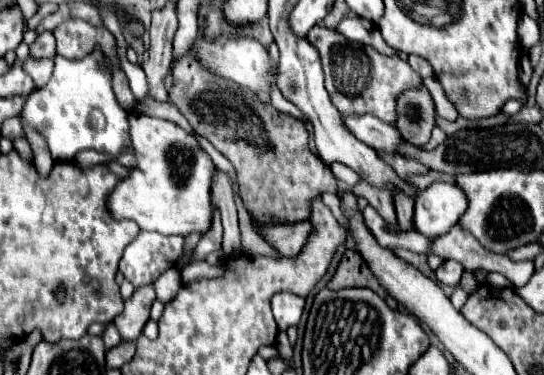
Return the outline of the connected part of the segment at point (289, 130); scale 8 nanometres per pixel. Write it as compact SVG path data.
M191 52L173 64L169 102L233 164L243 206L257 222L303 222L309 218L313 198L321 192L337 192L337 178L331 168L313 150L309 154L309 134L301 120L263 104L249 88L207 72Z

